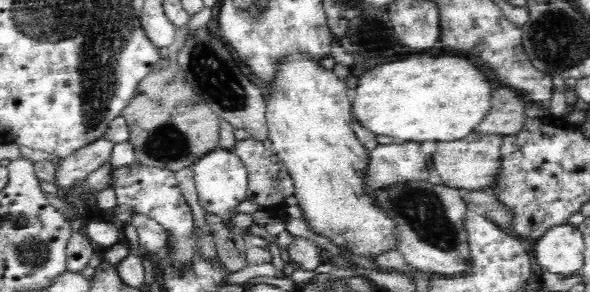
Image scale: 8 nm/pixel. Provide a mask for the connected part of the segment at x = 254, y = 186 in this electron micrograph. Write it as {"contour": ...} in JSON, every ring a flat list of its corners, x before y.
{"contour":[[252,138,240,140,232,150,242,160,249,175,246,199,257,203,260,205,260,209,265,209,271,214,275,213,280,205,285,205,285,197,293,195,296,189,292,177,281,159,272,150,266,149,262,141]]}

